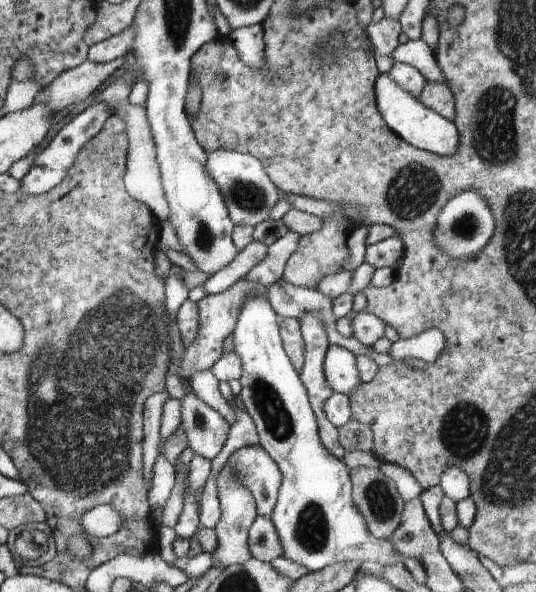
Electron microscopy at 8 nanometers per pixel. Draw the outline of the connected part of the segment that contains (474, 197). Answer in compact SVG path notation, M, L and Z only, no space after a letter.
M470 188L464 190L460 194L456 194L450 202L440 210L438 218L436 218L436 226L434 226L434 236L432 242L434 246L438 246L446 256L454 258L454 260L470 260L474 259L476 254L480 254L490 238L494 236L496 230L496 222L494 222L494 214L486 202L486 198L480 194L480 190Z

